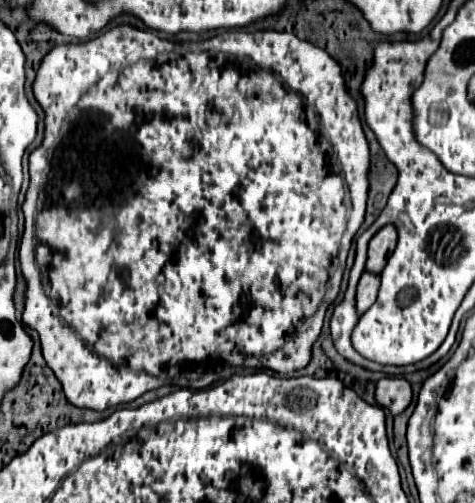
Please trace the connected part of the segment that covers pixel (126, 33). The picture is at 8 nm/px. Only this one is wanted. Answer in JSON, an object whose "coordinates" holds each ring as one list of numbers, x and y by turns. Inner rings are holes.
{"coordinates":[[115,25,91,41,53,47,41,61,41,67,33,83,33,95,41,105,41,109,45,111,45,139,41,147,32,151,29,156,31,181,25,201,21,205,25,215,25,229,18,252,21,273,27,281,25,309,21,319,23,323,27,323,31,329,39,333,47,367,53,369,55,377,63,385,69,403,81,409,105,411,107,407,131,403,139,395,163,385,177,385,195,391,211,387,215,383,227,381,231,377,231,367,235,369,265,367,277,373,291,373,309,365,311,349,321,333,325,311,337,299,340,292,342,277,331,277,331,275,335,275,335,267,341,268,341,271,345,268,351,241,364,222,367,173,371,167,369,145,361,127,357,101,349,95,345,87,345,79,341,75,339,63,331,55,327,55,327,51,323,51,321,47,309,41,301,41,293,33,279,33,279,31,255,31,255,33,229,31,199,43,193,41,171,43,159,39,155,33,141,31,133,25],[39,273,41,273,41,283,43,279,49,281,51,295,47,295,45,285,39,283]]}

